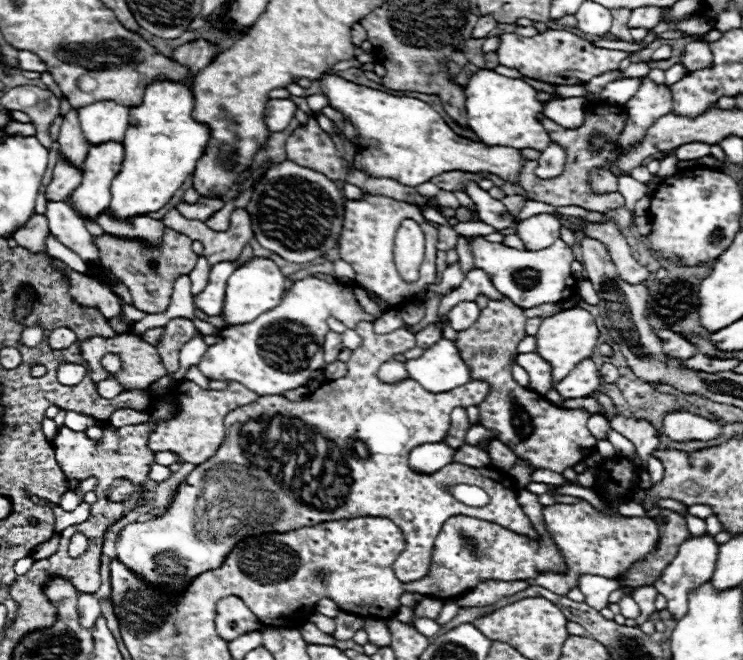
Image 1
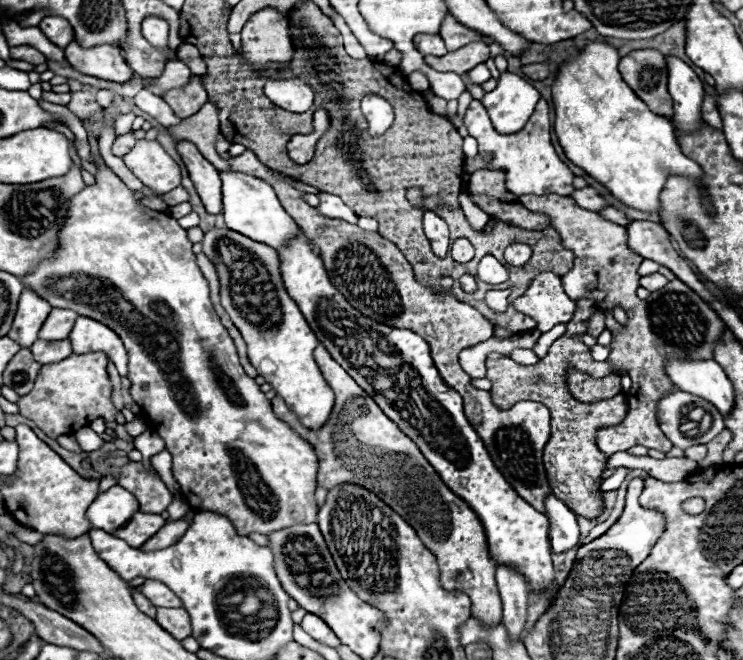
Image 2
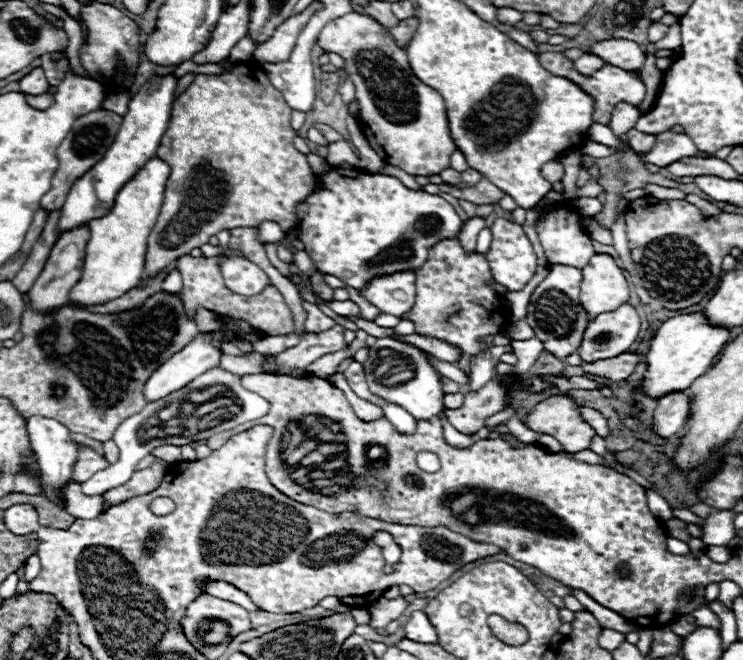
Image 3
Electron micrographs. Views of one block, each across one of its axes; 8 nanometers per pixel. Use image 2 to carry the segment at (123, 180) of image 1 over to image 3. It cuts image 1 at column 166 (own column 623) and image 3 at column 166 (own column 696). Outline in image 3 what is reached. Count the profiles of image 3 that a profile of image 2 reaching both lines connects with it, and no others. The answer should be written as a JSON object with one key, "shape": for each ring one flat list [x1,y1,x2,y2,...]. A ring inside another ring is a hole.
{"shape":[[156,156,150,158,146,166,130,182,122,186,110,214,106,214,100,220,92,220,88,224,90,240,86,244,84,270,78,284,70,290,70,300,68,300,70,304,82,308,106,304,140,284,144,272,146,240,160,216,168,174,170,168,166,162,162,162]]}

